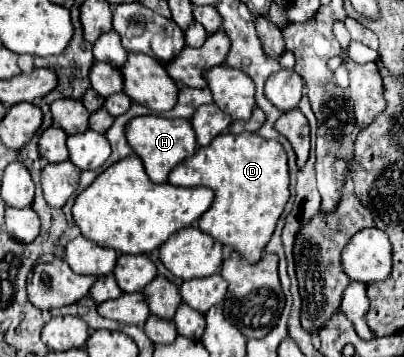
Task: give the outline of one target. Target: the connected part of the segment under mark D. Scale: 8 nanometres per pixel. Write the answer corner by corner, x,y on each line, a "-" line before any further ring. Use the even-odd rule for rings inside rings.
221,133
217,135
211,145
199,147
197,153
183,163
177,165
177,169
171,171
169,183
177,187
209,187
215,193
215,201
205,215
199,219
201,231
213,235
219,243
235,247
235,251
241,253
243,259
249,263
257,263
265,251
265,245
269,243
277,221
285,209
285,203
289,201
289,169
287,169
287,153
283,145
275,139
265,139
257,133

